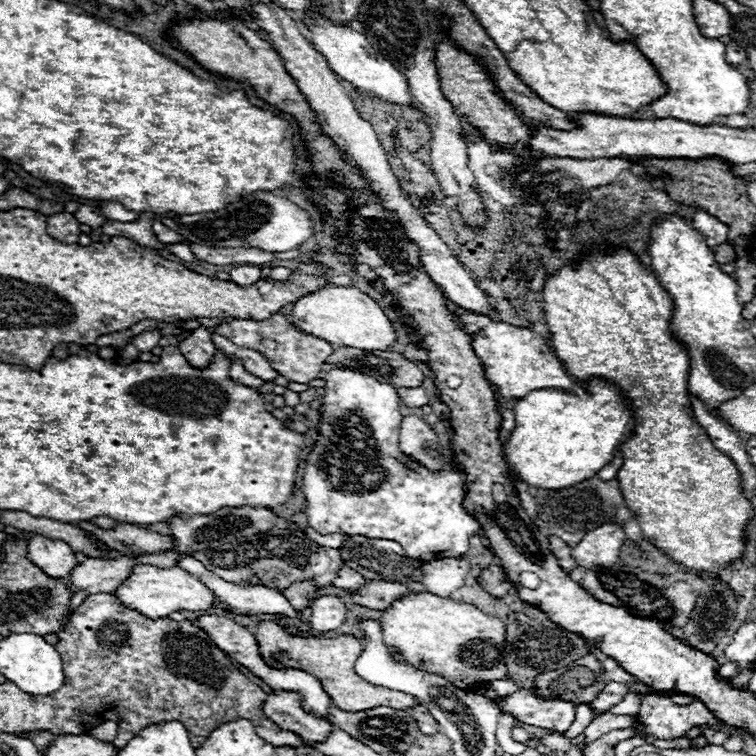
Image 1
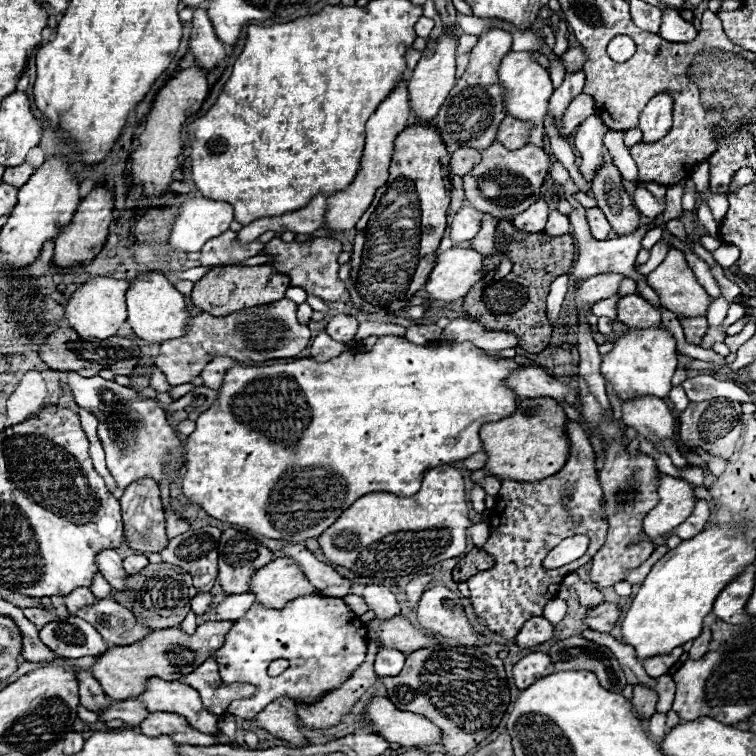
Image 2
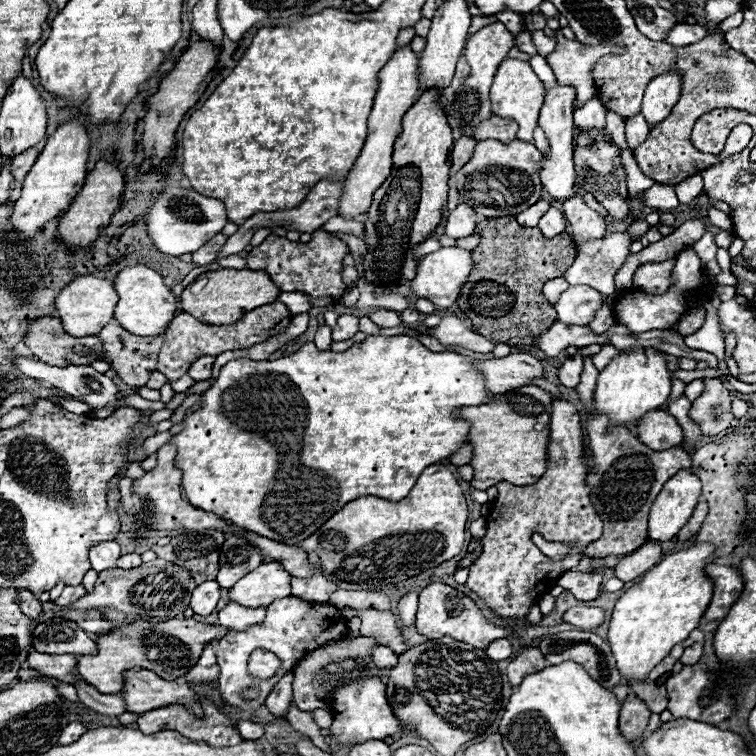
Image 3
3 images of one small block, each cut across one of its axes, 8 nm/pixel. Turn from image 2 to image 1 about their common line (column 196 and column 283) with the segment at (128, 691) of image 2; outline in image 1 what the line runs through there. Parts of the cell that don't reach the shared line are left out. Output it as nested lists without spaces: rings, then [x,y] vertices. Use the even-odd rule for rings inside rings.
[[[276,622],[258,624],[254,636],[258,638],[262,658],[266,658],[266,662],[270,662],[270,666],[274,666],[274,668],[296,668],[296,670],[304,670],[304,672],[314,674],[322,682],[322,688],[332,698],[336,708],[342,708],[346,712],[362,712],[362,710],[370,710],[376,706],[390,706],[396,710],[406,710],[406,708],[414,708],[414,706],[422,704],[422,700],[418,700],[416,696],[370,684],[356,674],[354,662],[358,660],[358,656],[364,650],[362,638],[354,638],[348,634],[342,634],[336,638],[324,638],[324,636],[322,638],[318,638],[318,636],[304,638],[304,636],[288,634]]]

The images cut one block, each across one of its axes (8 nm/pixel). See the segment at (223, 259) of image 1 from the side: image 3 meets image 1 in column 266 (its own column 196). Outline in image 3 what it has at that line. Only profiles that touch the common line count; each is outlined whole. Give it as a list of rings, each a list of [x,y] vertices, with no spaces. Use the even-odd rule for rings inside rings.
[[[216,234],[216,238],[212,238],[210,242],[206,242],[196,254],[192,254],[192,260],[196,262],[196,266],[206,266],[206,264],[212,264],[214,258],[220,254],[222,246],[226,244],[228,236],[226,234]]]

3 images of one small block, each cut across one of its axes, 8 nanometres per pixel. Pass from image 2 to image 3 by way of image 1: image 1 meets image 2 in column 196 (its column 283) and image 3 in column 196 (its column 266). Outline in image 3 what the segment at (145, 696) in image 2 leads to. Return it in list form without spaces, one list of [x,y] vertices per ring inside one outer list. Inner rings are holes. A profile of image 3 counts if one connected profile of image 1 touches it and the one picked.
[[[134,668],[126,672],[122,696],[126,700],[128,712],[134,712],[134,714],[144,714],[160,706],[180,704],[180,706],[186,706],[198,718],[204,716],[200,700],[196,698],[196,692],[190,688],[188,682],[184,684],[176,680],[168,682],[168,680],[162,680],[158,674],[142,668]]]

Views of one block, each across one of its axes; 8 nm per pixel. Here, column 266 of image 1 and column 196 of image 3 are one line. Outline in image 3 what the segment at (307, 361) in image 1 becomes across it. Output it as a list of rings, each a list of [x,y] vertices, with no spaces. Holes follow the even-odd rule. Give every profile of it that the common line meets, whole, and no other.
[[[276,300],[272,304],[264,304],[260,308],[254,308],[254,310],[246,312],[238,322],[228,324],[228,326],[204,324],[204,322],[196,320],[194,316],[182,312],[172,320],[170,330],[164,334],[164,344],[158,354],[156,370],[162,372],[170,382],[174,382],[174,380],[182,378],[184,374],[188,374],[188,370],[196,358],[218,356],[228,350],[244,350],[244,348],[252,348],[256,344],[268,342],[272,336],[282,334],[288,328],[290,320],[292,320],[292,314],[280,300]]]

